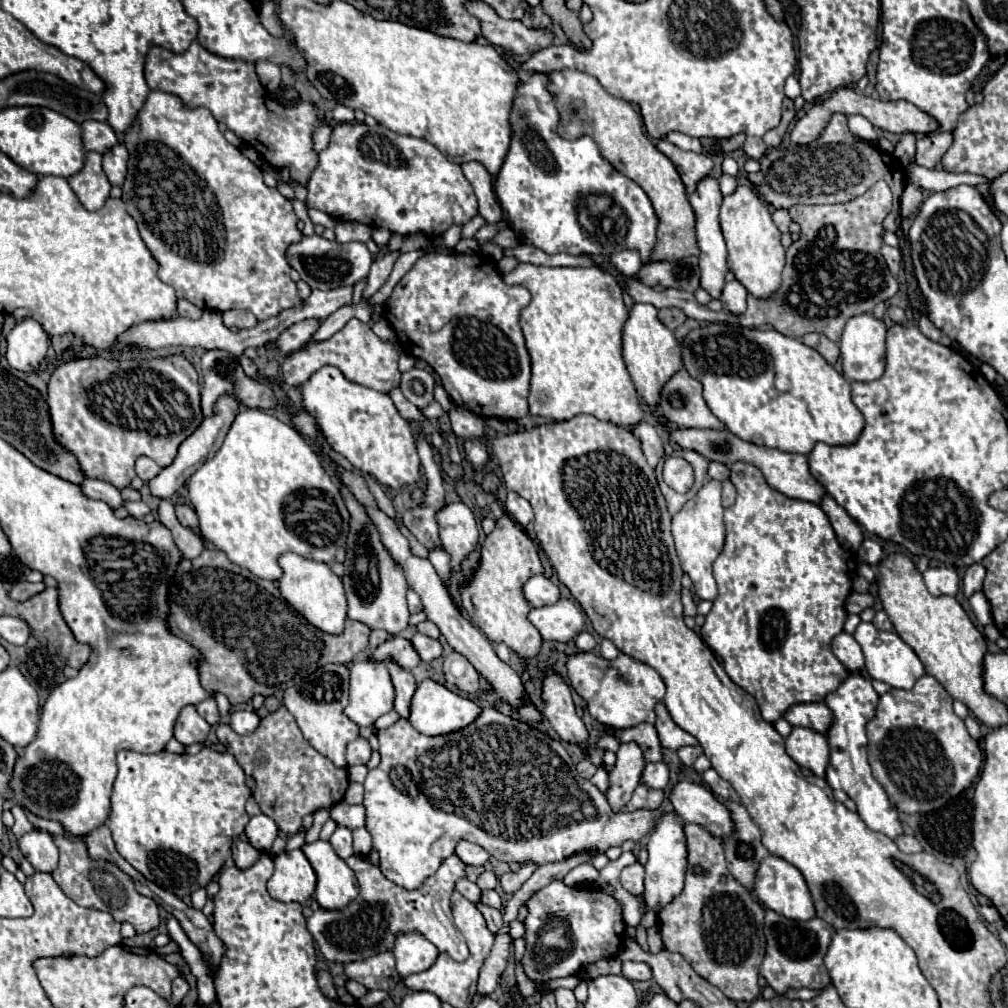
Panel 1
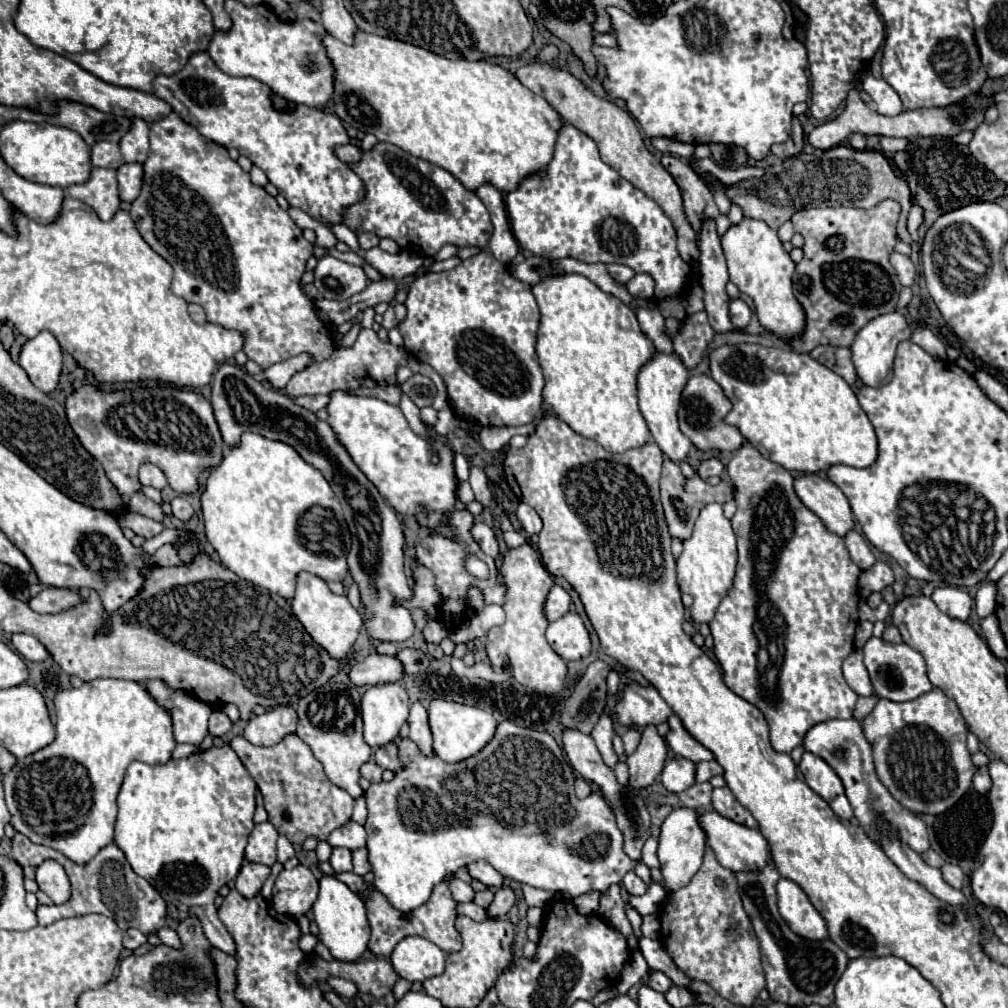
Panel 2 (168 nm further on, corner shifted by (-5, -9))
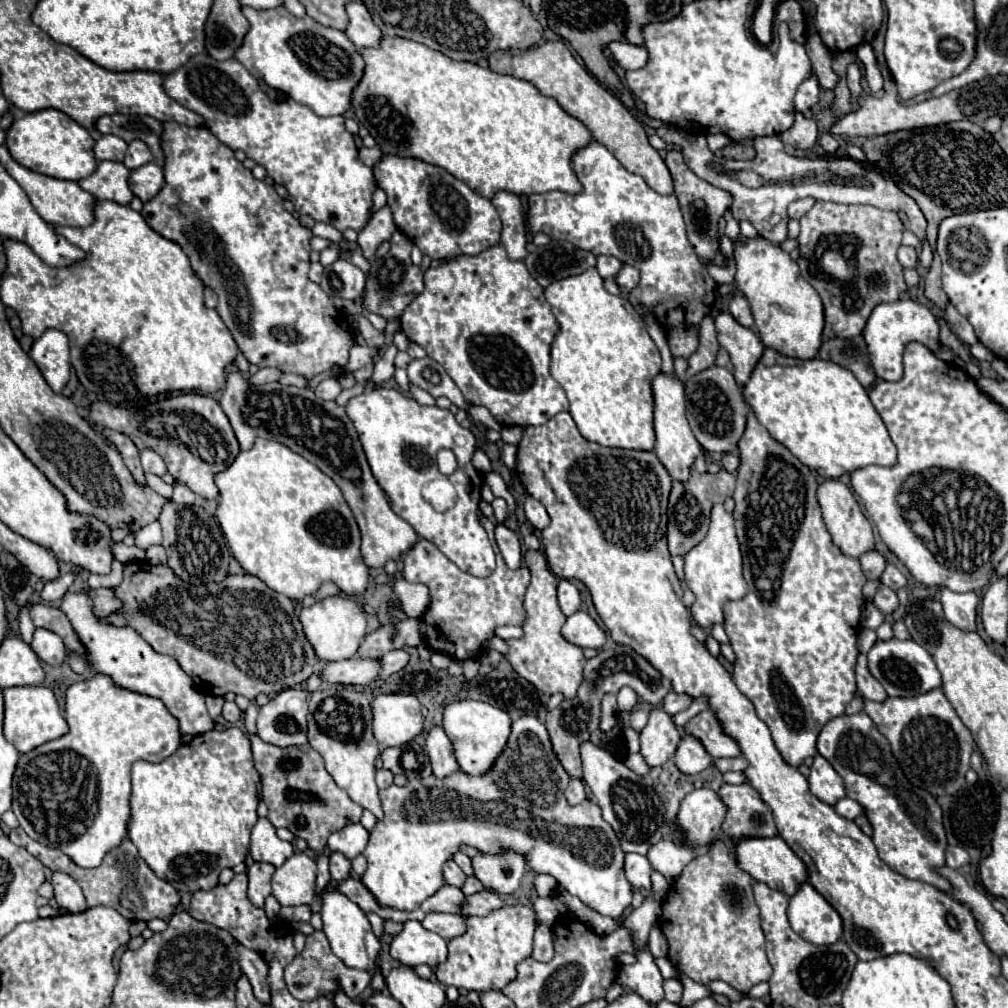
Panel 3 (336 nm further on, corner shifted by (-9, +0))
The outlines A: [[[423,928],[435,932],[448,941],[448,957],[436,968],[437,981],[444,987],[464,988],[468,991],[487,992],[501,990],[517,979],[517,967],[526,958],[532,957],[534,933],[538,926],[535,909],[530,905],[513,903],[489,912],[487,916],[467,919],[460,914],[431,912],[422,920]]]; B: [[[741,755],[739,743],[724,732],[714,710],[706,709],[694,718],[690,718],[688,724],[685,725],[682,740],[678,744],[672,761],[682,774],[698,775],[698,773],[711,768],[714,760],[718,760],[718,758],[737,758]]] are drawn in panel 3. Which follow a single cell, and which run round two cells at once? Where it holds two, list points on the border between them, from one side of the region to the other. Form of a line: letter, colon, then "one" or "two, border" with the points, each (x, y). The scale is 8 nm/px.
A: two, border (466, 919), (465, 931), (447, 940)
B: two, border (683, 733), (688, 732), (695, 736), (714, 759)

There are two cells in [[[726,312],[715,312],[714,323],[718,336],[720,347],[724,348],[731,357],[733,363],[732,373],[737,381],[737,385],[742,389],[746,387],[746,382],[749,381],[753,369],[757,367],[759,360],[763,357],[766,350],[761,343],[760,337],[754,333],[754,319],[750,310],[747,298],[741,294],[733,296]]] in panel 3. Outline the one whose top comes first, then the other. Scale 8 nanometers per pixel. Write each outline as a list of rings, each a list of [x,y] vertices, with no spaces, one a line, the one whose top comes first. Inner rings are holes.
[[[742,293],[732,297],[728,308],[728,312],[741,326],[749,329],[754,328],[754,319],[749,302]]]
[[[728,311],[715,312],[714,323],[719,345],[731,357],[732,373],[737,385],[742,389],[746,387],[746,382],[766,348],[760,337],[755,335],[754,328],[744,328]]]

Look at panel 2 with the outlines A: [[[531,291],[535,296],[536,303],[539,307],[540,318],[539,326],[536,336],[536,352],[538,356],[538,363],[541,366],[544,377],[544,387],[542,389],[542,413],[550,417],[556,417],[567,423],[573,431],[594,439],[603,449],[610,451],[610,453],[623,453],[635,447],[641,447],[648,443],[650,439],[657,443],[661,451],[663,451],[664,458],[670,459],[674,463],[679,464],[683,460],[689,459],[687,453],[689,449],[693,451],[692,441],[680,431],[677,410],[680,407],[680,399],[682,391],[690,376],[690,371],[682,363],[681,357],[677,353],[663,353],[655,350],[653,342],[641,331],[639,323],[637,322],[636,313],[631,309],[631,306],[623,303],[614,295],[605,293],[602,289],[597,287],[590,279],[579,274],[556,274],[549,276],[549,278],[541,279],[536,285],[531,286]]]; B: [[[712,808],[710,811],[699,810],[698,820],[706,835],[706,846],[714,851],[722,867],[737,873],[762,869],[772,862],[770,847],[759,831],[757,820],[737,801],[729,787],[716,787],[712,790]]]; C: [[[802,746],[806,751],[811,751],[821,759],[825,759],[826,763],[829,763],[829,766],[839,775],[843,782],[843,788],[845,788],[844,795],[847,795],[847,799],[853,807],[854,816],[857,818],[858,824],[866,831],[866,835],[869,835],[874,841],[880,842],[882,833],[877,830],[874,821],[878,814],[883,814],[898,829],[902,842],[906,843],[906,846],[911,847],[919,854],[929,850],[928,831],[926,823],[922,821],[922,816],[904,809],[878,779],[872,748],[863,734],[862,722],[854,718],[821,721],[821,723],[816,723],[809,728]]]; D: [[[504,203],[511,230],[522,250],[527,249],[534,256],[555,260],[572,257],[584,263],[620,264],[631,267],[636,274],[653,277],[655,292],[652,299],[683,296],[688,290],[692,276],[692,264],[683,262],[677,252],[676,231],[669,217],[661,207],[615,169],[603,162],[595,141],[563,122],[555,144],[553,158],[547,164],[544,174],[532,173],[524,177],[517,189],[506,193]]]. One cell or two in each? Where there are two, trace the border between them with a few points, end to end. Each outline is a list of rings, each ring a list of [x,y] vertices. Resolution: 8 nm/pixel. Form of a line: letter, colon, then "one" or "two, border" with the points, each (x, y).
A: two, border (656, 350), (638, 369), (635, 377), (637, 406), (651, 438)
B: two, border (713, 809), (734, 821), (757, 828)
C: one
D: one

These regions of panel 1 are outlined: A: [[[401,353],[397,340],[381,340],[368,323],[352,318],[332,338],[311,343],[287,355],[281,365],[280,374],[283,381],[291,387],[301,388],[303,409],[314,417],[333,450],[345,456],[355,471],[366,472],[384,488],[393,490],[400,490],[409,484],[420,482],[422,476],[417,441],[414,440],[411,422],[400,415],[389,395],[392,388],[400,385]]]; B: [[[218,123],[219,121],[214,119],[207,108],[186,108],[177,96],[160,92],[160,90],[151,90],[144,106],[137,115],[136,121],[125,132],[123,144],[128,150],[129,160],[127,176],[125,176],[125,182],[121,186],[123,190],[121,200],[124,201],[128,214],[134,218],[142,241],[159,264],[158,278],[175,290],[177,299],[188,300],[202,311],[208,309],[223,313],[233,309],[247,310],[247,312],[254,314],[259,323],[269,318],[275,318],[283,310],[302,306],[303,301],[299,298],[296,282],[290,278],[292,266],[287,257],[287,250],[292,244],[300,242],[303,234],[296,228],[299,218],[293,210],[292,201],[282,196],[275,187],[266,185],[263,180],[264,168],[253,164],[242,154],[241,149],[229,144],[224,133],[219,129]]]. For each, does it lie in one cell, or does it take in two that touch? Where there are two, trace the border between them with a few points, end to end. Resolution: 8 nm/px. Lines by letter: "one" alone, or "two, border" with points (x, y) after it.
A: two, border (301, 387), (320, 367), (329, 364), (333, 365), (349, 381), (388, 393)
B: one

